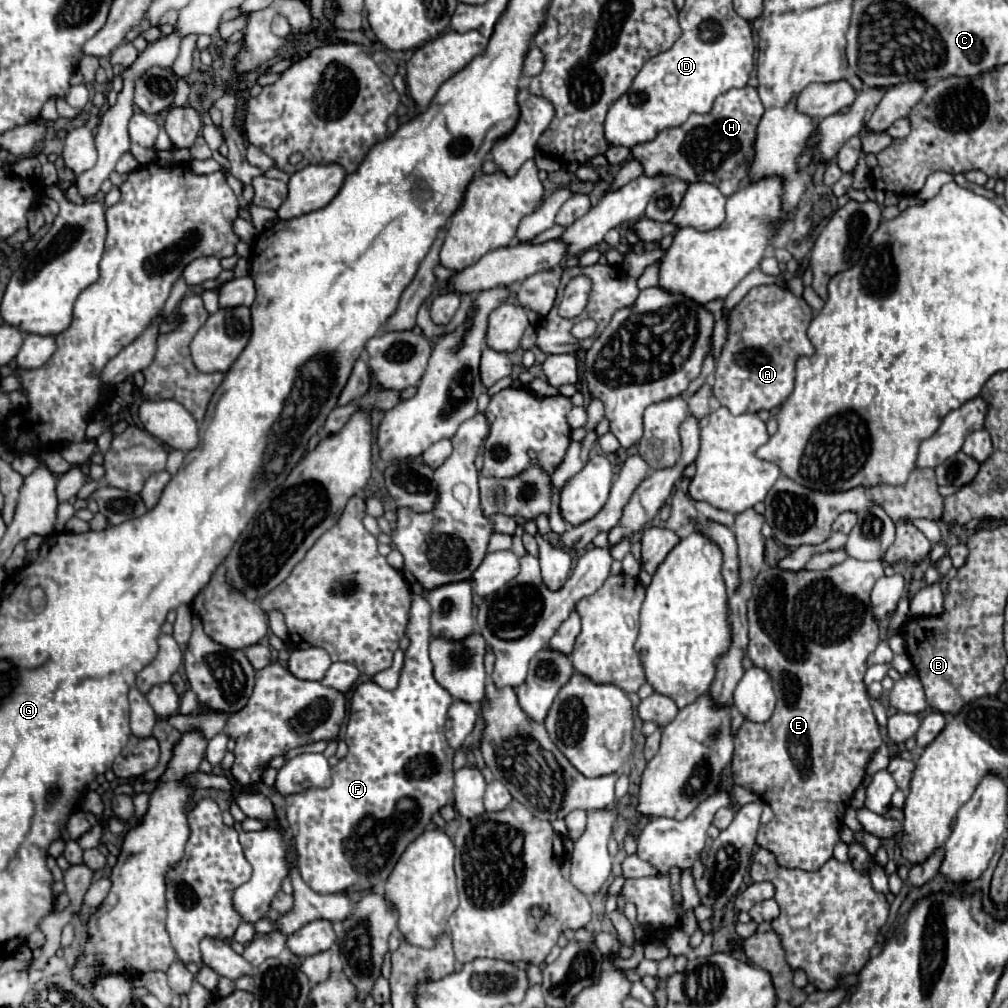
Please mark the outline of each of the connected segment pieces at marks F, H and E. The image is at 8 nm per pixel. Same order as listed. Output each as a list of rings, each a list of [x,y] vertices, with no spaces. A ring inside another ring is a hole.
[[[411,593],[411,611],[409,611],[409,623],[407,623],[407,637],[409,637],[409,649],[405,651],[405,663],[403,663],[403,669],[401,669],[401,679],[399,679],[399,685],[391,691],[385,691],[381,689],[379,685],[373,681],[365,681],[361,683],[355,693],[353,693],[353,707],[349,709],[349,723],[347,723],[347,731],[345,731],[345,743],[349,745],[349,751],[347,755],[331,769],[331,777],[333,777],[333,783],[331,787],[327,789],[305,789],[303,793],[295,793],[295,795],[289,795],[285,799],[287,807],[289,807],[289,833],[295,837],[295,845],[297,845],[297,853],[299,853],[299,871],[301,871],[301,877],[303,881],[315,889],[317,893],[321,895],[327,895],[327,893],[335,893],[335,891],[367,891],[379,883],[385,883],[391,869],[395,867],[397,859],[401,857],[401,853],[405,851],[405,847],[415,839],[419,837],[427,823],[431,821],[431,815],[435,811],[439,811],[443,805],[449,805],[451,799],[453,799],[453,767],[451,767],[451,761],[453,761],[453,755],[455,755],[455,749],[447,743],[445,739],[445,721],[447,721],[447,709],[449,705],[453,703],[453,697],[451,693],[441,687],[435,677],[433,677],[433,667],[431,667],[431,659],[429,659],[429,641],[431,641],[431,635],[429,635],[429,615],[431,615],[431,607],[427,603],[427,599],[423,595],[415,595]]]
[[[755,87],[731,89],[717,97],[709,113],[693,113],[683,125],[661,131],[653,141],[635,145],[631,153],[643,165],[645,175],[667,175],[687,183],[705,181],[729,197],[747,179],[747,167],[753,159],[755,127],[761,115],[763,105]]]
[[[847,557],[843,563],[825,571],[763,567],[753,583],[753,595],[747,603],[747,655],[755,667],[763,667],[763,671],[771,675],[777,707],[767,723],[745,721],[741,725],[733,739],[735,755],[731,765],[735,783],[757,793],[771,805],[775,817],[759,827],[757,845],[773,851],[777,861],[785,867],[815,871],[831,859],[833,845],[841,841],[839,827],[843,825],[843,813],[865,777],[871,755],[883,745],[863,685],[867,657],[879,645],[879,625],[873,617],[869,593],[883,573],[881,557],[873,561]]]

